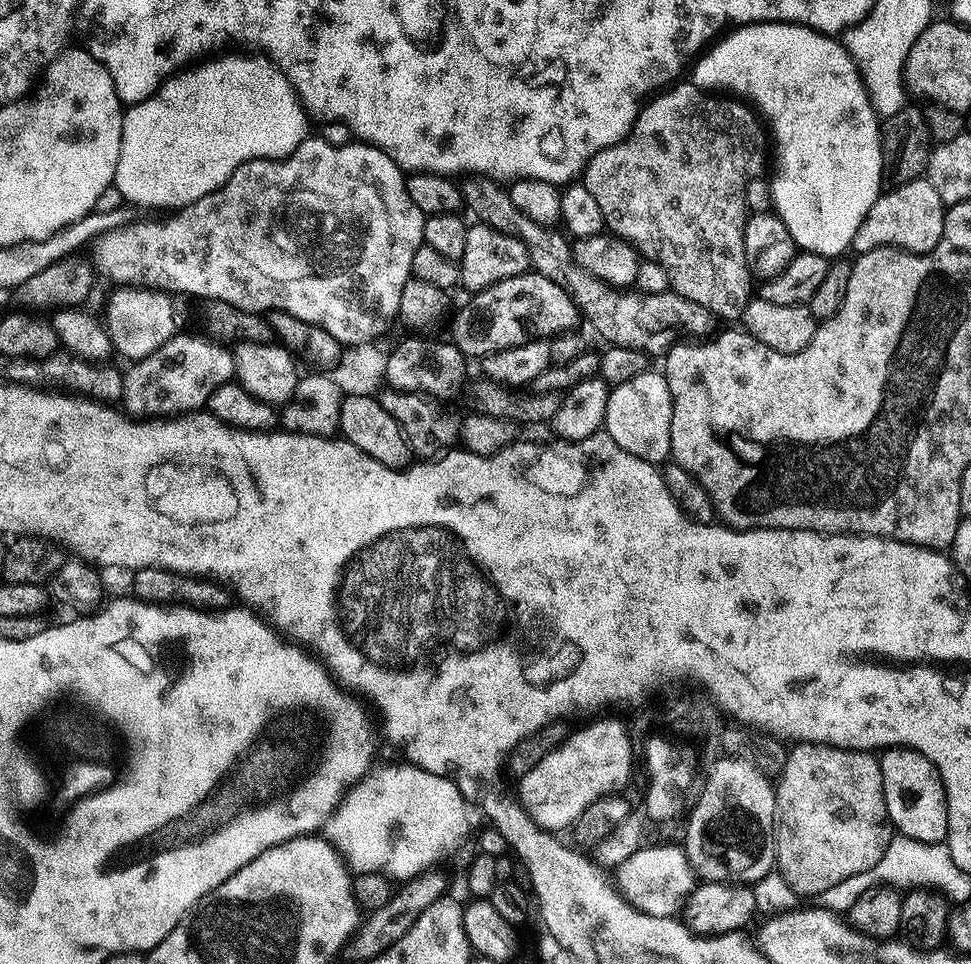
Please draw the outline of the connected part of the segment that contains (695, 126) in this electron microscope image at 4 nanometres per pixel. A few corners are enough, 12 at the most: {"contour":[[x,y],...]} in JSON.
{"contour":[[691,82],[582,183],[671,291],[741,319],[766,132]]}

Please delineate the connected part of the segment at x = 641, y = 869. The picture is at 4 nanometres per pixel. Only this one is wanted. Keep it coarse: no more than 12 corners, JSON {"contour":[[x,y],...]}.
{"contour":[[679,843],[640,847],[614,884],[639,912],[675,917],[698,883]]}

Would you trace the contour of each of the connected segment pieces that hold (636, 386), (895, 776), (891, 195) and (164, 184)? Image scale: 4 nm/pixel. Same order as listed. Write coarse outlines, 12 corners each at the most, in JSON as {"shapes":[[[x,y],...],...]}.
{"shapes":[[[649,370],[609,391],[603,427],[650,465],[671,455],[672,396]],[[912,748],[879,753],[891,827],[924,844],[948,838],[938,770]],[[926,178],[881,191],[851,251],[938,246],[946,205]],[[264,54],[123,109],[121,201],[185,208],[283,160],[306,109]]]}

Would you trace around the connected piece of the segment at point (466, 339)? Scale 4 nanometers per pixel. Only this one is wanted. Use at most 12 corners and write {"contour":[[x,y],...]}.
{"contour":[[529,270],[469,295],[451,347],[483,358],[569,331],[572,299]]}

